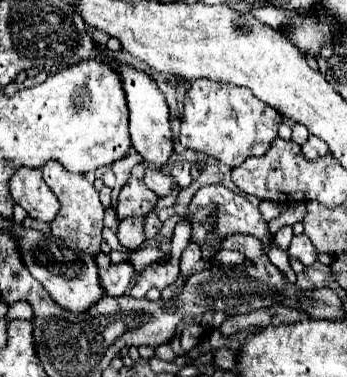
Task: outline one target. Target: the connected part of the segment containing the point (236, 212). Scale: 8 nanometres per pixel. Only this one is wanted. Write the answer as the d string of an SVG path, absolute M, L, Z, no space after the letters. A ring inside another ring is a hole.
M211 184L211 186L203 186L195 196L193 196L193 202L189 204L189 210L187 210L187 218L193 222L193 242L197 242L199 246L203 244L209 244L209 246L217 246L217 242L229 234L235 234L235 232L243 232L243 234L251 234L255 238L261 240L263 243L273 241L273 236L269 234L269 226L267 222L263 220L259 208L255 206L249 206L247 202L244 202L244 197L227 190L225 186L221 184ZM217 208L217 214L211 216L211 212Z

